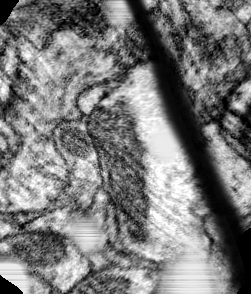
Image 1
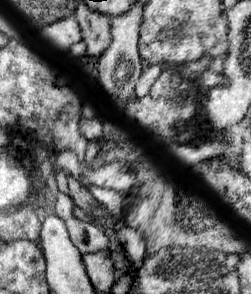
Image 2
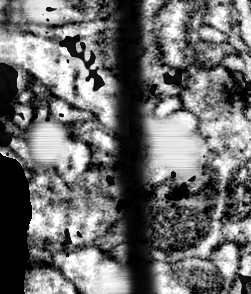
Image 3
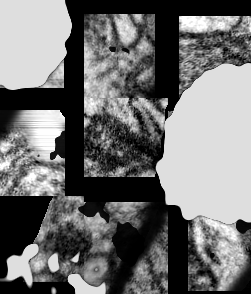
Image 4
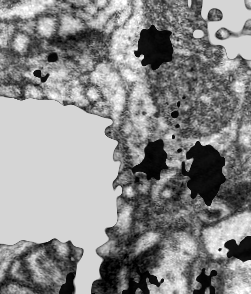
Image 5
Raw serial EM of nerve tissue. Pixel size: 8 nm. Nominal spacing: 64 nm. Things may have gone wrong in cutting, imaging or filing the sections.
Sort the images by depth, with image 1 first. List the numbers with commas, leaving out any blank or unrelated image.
1, 4, 3, 5, 2

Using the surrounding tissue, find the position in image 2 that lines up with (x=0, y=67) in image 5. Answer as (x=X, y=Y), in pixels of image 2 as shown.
(x=174, y=44)

